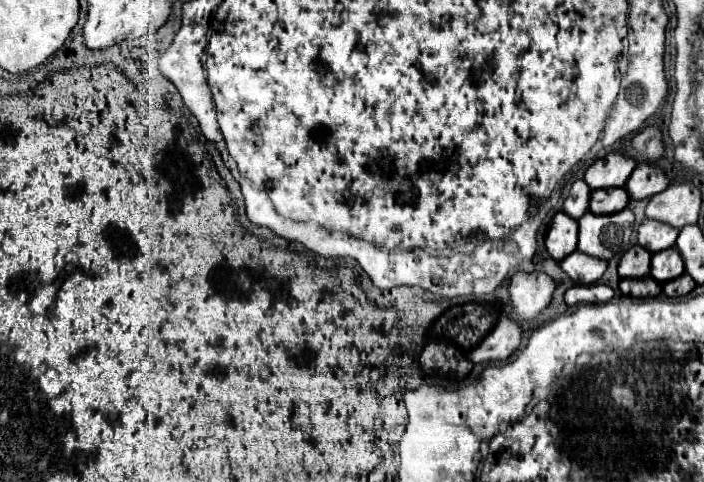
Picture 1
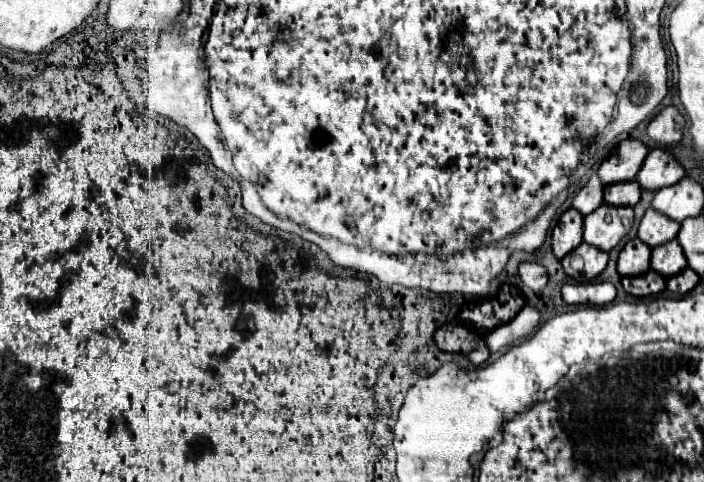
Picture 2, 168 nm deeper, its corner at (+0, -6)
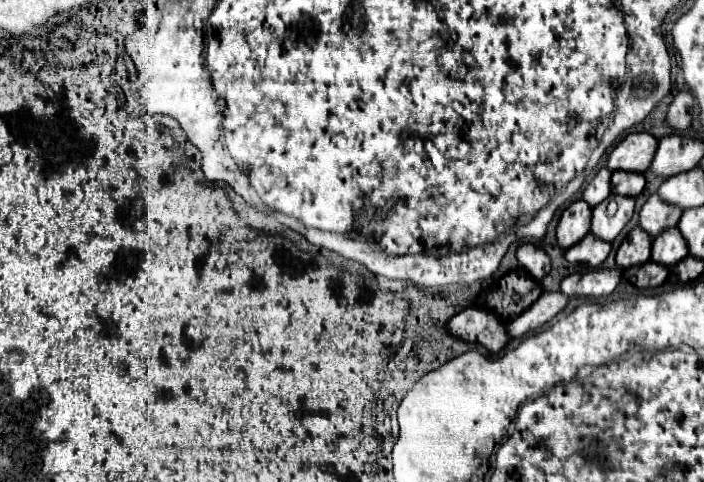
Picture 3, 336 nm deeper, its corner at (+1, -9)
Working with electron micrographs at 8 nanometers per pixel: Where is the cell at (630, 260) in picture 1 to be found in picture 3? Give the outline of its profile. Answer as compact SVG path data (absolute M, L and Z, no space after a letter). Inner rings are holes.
M634 227L628 237L622 241L618 253L616 253L616 265L620 269L630 269L630 267L638 267L642 263L650 261L650 247L652 247L652 239L650 235L646 235L640 227Z

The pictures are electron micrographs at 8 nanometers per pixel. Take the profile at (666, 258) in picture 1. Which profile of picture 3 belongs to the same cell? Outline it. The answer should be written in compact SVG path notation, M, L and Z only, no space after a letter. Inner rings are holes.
M676 227L668 229L666 233L660 233L652 241L652 261L656 261L656 263L674 267L686 255L688 255L688 245Z

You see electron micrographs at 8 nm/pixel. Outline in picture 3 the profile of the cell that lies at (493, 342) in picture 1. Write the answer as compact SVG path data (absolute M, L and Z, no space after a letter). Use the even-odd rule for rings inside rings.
M542 293L538 301L528 307L518 319L508 323L508 337L522 337L528 331L534 331L542 325L546 325L554 315L558 315L568 303L568 297L564 293Z

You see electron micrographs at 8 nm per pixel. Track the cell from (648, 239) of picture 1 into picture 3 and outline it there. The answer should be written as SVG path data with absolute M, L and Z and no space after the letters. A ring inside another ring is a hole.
M656 193L650 195L650 199L644 203L642 211L640 211L640 227L652 235L658 237L662 231L672 229L678 225L682 211L674 205L664 203Z

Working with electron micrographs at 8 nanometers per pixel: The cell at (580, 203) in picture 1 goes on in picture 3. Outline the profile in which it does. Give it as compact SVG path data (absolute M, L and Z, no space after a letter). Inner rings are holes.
M602 167L596 177L590 181L590 185L584 189L582 193L582 199L590 205L590 207L596 207L598 203L602 203L612 191L610 191L610 171L606 167Z

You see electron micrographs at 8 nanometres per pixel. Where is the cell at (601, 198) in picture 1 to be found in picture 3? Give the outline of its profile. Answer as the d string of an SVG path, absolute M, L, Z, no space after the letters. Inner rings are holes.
M616 171L612 173L612 193L614 195L626 195L626 197L638 197L644 189L646 181L642 173L626 173Z

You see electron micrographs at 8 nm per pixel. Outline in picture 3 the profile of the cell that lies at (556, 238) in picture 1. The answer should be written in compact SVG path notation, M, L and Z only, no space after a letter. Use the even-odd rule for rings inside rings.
M576 201L568 205L556 227L556 241L560 249L570 249L578 241L582 241L590 231L592 209L584 201Z

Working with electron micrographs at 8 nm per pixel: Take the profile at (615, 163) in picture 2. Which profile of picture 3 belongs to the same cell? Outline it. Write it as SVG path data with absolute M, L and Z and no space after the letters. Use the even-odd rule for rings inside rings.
M630 133L610 153L608 169L646 173L656 153L656 147L658 147L658 139L654 139L650 133Z

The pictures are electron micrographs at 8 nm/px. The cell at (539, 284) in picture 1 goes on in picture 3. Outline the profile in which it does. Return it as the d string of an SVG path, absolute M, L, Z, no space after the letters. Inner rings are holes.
M520 245L518 251L516 251L516 257L518 257L518 263L520 267L534 279L534 281L542 281L544 275L550 271L550 259L548 255L544 253L544 249L536 247L536 245Z

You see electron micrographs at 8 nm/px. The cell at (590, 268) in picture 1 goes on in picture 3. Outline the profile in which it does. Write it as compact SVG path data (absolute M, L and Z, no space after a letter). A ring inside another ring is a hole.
M586 235L580 243L570 247L566 251L566 261L572 265L588 265L592 269L598 269L610 253L610 243L600 241L594 235Z

